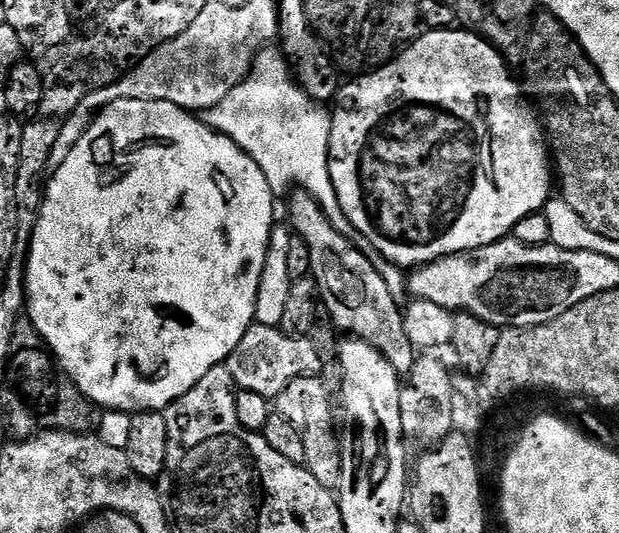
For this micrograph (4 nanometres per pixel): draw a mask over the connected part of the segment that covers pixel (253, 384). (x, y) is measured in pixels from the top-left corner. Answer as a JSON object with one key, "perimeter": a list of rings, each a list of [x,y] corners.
{"perimeter":[[[252,324],[245,336],[241,336],[241,344],[233,348],[225,365],[239,390],[257,392],[257,396],[265,396],[268,400],[278,398],[285,388],[289,388],[289,384],[293,384],[293,380],[323,373],[319,347],[310,337],[298,338],[296,334],[287,334],[278,326],[258,324]]]}

